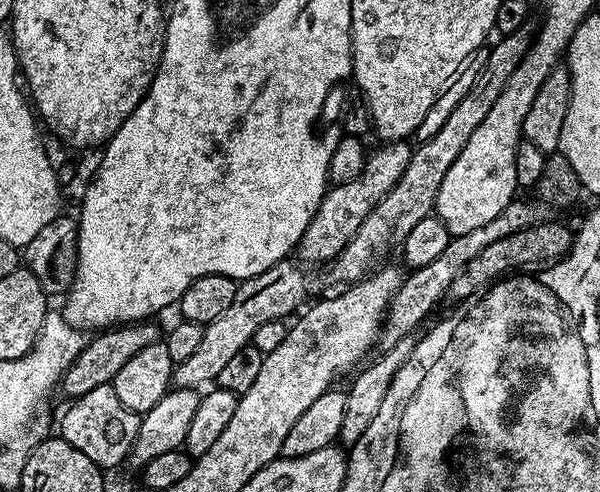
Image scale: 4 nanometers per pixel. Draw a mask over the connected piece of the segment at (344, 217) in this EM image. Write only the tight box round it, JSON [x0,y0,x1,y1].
[299,139,414,263]

